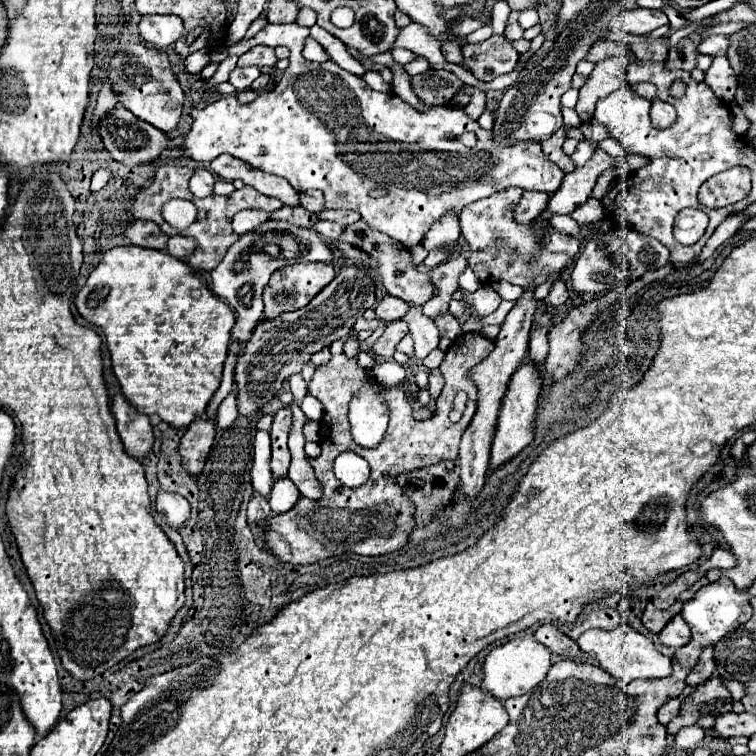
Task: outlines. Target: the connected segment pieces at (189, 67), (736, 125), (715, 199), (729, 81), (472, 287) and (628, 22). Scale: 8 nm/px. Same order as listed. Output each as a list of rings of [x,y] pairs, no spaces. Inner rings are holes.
[[[208,47],[204,51],[198,51],[198,53],[192,53],[186,57],[184,61],[184,67],[190,75],[200,75],[200,71],[210,63],[210,51]]]
[[[737,105],[730,107],[731,119],[732,119],[732,130],[740,136],[745,135],[748,128],[750,127],[749,120],[743,114],[741,108]]]
[[[732,169],[708,179],[698,193],[704,207],[718,209],[742,201],[750,193],[750,173],[746,169]]]
[[[714,57],[710,69],[706,71],[704,83],[708,83],[708,87],[714,91],[714,95],[718,99],[724,99],[724,103],[732,101],[736,95],[736,89],[738,89],[736,73],[732,71],[726,57]]]
[[[466,269],[466,271],[460,275],[460,289],[474,293],[474,291],[476,291],[476,289],[480,289],[480,287],[482,287],[480,279],[478,279],[470,269]]]
[[[640,7],[632,11],[622,11],[612,21],[612,29],[626,29],[634,35],[648,35],[662,25],[668,25],[668,17],[660,9],[640,9]]]

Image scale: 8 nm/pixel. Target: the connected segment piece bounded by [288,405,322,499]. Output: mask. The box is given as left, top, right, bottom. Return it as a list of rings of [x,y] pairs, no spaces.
[[[290,405],[294,411],[294,427],[290,433],[290,453],[292,453],[292,463],[290,463],[290,473],[288,477],[292,479],[292,483],[298,487],[302,497],[308,499],[320,499],[322,497],[322,487],[314,475],[312,465],[308,463],[308,457],[304,453],[304,435],[302,435],[302,427],[304,427],[304,419],[306,415],[302,413],[302,409],[298,405]]]

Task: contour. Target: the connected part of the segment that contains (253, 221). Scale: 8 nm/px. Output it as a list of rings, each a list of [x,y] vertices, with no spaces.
[[[244,209],[244,211],[240,211],[232,219],[232,229],[238,235],[242,235],[242,233],[248,233],[252,229],[258,229],[268,219],[270,219],[270,213],[268,211],[262,211],[262,209]]]

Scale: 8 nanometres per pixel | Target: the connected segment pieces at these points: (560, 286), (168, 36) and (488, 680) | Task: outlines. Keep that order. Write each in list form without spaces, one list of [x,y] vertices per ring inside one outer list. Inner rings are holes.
[[[556,281],[554,285],[552,285],[552,291],[550,291],[550,295],[544,299],[544,303],[546,305],[562,305],[564,301],[568,299],[568,289],[566,289],[566,285],[564,285],[564,281]]]
[[[144,15],[140,17],[138,31],[142,41],[166,49],[182,37],[184,27],[182,19],[176,15]]]
[[[532,635],[510,639],[490,651],[490,655],[484,661],[484,681],[482,687],[496,697],[498,701],[506,701],[510,697],[524,695],[532,691],[546,675],[552,665],[552,653],[546,647],[540,647]]]

